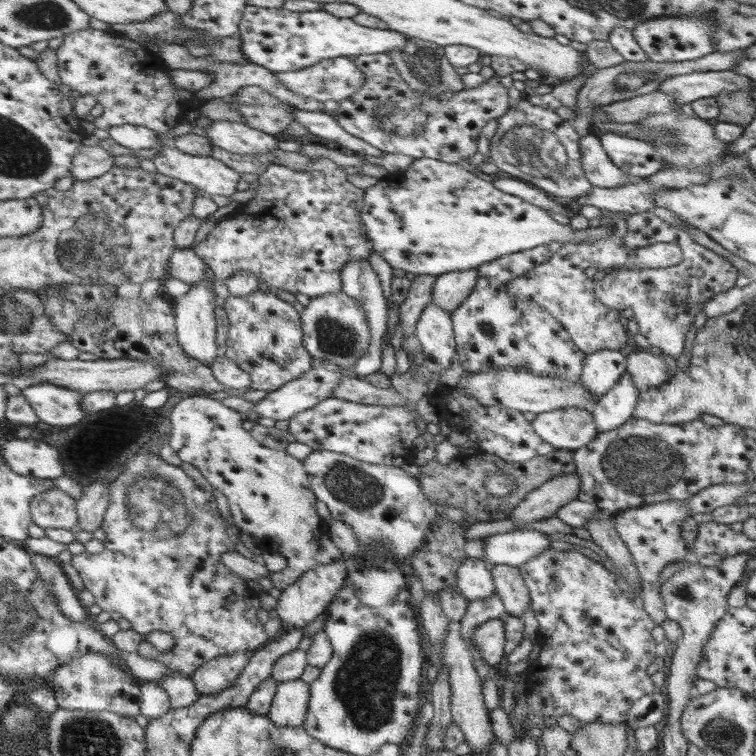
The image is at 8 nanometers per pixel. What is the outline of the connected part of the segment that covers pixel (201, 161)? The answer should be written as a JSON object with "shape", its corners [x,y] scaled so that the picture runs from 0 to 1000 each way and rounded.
{"shape":[[[229,190],[214,196],[206,204],[202,214],[213,230],[241,238],[271,253],[274,258],[291,258],[304,263],[320,263],[323,261],[323,258],[317,257],[317,249],[315,249],[315,243],[320,238],[319,228],[310,225],[294,212],[282,209],[282,206],[254,206],[254,202],[243,202],[243,198],[235,197]]]}

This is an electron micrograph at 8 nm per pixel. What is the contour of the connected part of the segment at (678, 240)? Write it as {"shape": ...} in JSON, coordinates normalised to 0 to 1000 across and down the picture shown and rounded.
{"shape":[[[861,279],[833,290],[833,308],[825,315],[831,328],[847,328],[865,321],[892,321],[903,333],[903,343],[894,352],[881,354],[810,353],[788,376],[791,397],[807,407],[836,410],[845,439],[857,447],[861,458],[869,458],[893,476],[905,466],[907,442],[918,426],[918,418],[950,388],[974,377],[976,356],[963,343],[921,321],[910,307],[877,295]]]}

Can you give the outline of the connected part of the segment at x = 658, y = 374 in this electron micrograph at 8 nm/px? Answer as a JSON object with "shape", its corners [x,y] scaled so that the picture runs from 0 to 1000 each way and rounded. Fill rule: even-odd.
{"shape":[[[858,463],[833,467],[828,472],[828,489],[847,517],[878,508],[886,497],[877,472]]]}

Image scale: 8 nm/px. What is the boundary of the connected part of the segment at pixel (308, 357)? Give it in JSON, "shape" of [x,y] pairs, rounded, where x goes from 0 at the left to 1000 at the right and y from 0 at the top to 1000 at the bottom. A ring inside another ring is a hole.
{"shape":[[[348,380],[333,392],[307,392],[294,401],[307,425],[299,471],[312,478],[325,492],[332,493],[337,516],[351,516],[354,520],[368,516],[388,503],[399,500],[414,488],[417,474],[406,459],[399,414],[392,410],[389,402],[373,397],[365,384]]]}

